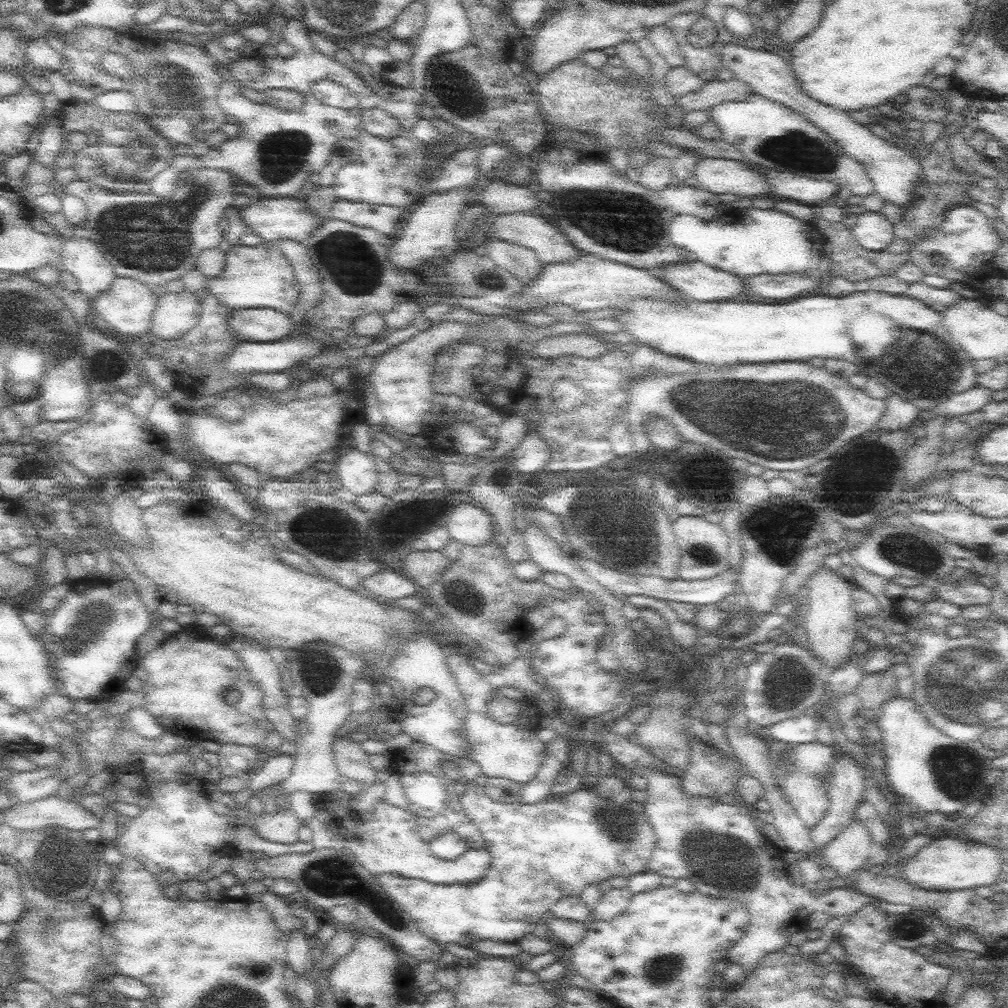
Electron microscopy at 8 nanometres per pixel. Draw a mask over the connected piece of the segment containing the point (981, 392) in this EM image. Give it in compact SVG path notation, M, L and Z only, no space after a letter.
M975 385L970 390L951 396L948 400L937 404L927 414L928 417L934 415L946 415L950 417L959 417L962 414L971 413L983 408L992 401L992 392L990 388Z

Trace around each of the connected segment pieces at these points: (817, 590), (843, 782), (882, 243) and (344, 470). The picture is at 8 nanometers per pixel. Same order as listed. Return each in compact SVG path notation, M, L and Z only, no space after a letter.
M824 564L810 575L810 581L808 580L808 584L803 589L803 596L806 599L805 622L799 629L807 635L810 651L823 661L826 671L833 672L850 663L852 648L859 637L860 619L853 602L856 585L852 579L842 578L839 570L834 571Z
M841 753L829 784L831 800L826 817L811 830L814 844L823 849L840 831L854 821L856 807L864 799L865 778L861 766L850 753Z
M865 210L864 213L857 215L857 223L852 230L856 240L865 249L873 251L883 251L887 249L895 237L895 224L890 222L887 217L884 217L881 211L870 212Z
M352 448L336 459L342 493L351 498L374 491L378 486L379 468L372 452L360 452Z

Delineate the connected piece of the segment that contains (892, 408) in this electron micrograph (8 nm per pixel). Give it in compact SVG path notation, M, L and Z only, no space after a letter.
M890 396L886 400L886 409L884 416L878 421L874 430L882 432L882 430L905 430L908 428L918 414L924 414L918 410L914 404L910 404L908 400L902 400L898 396Z

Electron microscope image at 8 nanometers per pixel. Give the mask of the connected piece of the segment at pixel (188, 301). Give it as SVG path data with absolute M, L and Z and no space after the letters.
M189 289L167 292L159 297L148 333L162 340L176 340L194 329L201 317L202 301Z

